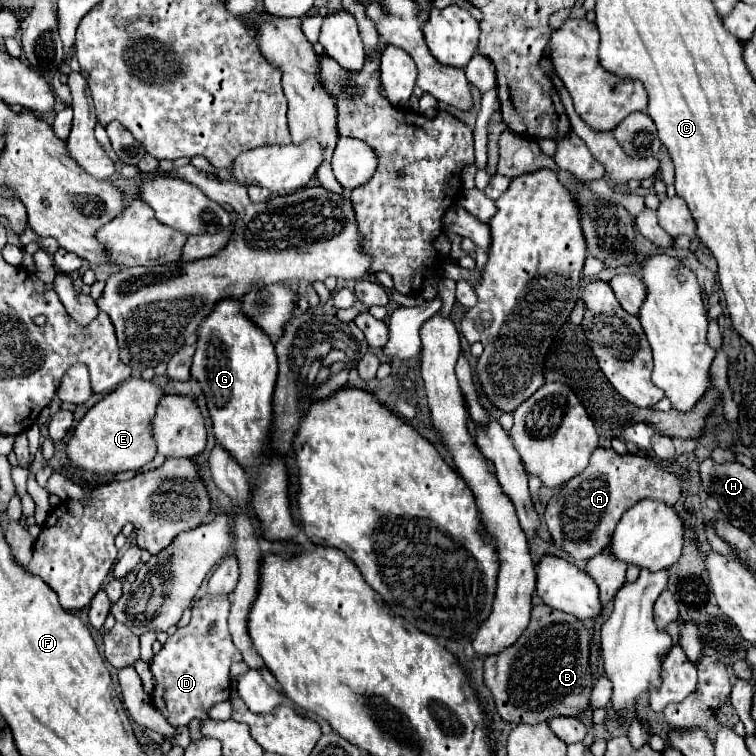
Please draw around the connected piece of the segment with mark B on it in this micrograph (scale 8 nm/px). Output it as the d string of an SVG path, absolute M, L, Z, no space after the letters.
M548 605L534 607L530 625L520 637L520 641L500 651L498 655L484 659L484 683L494 697L498 715L512 725L518 725L518 723L536 725L552 717L576 717L588 711L590 695L594 689L592 671L590 671L590 647L592 647L592 633L584 625L584 621L564 611L552 609Z

